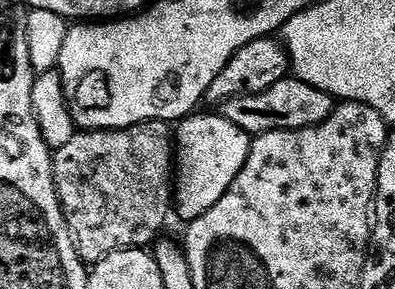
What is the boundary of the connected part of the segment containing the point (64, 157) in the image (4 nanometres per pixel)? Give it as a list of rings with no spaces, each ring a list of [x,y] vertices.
[[[144,121],[126,129],[74,132],[71,143],[53,153],[53,178],[77,253],[86,266],[124,249],[145,249],[164,234],[175,205],[174,130],[167,121]]]

